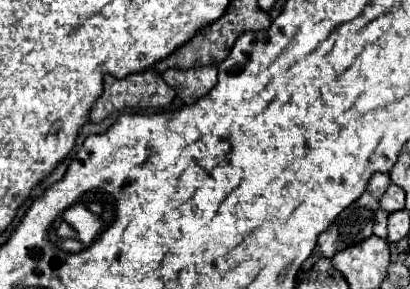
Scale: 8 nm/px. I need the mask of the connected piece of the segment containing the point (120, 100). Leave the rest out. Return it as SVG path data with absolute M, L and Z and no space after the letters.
M154 69L132 73L124 79L112 75L104 77L104 91L98 97L96 105L90 109L90 121L102 121L114 111L124 109L160 109L168 105L176 93L168 87Z

